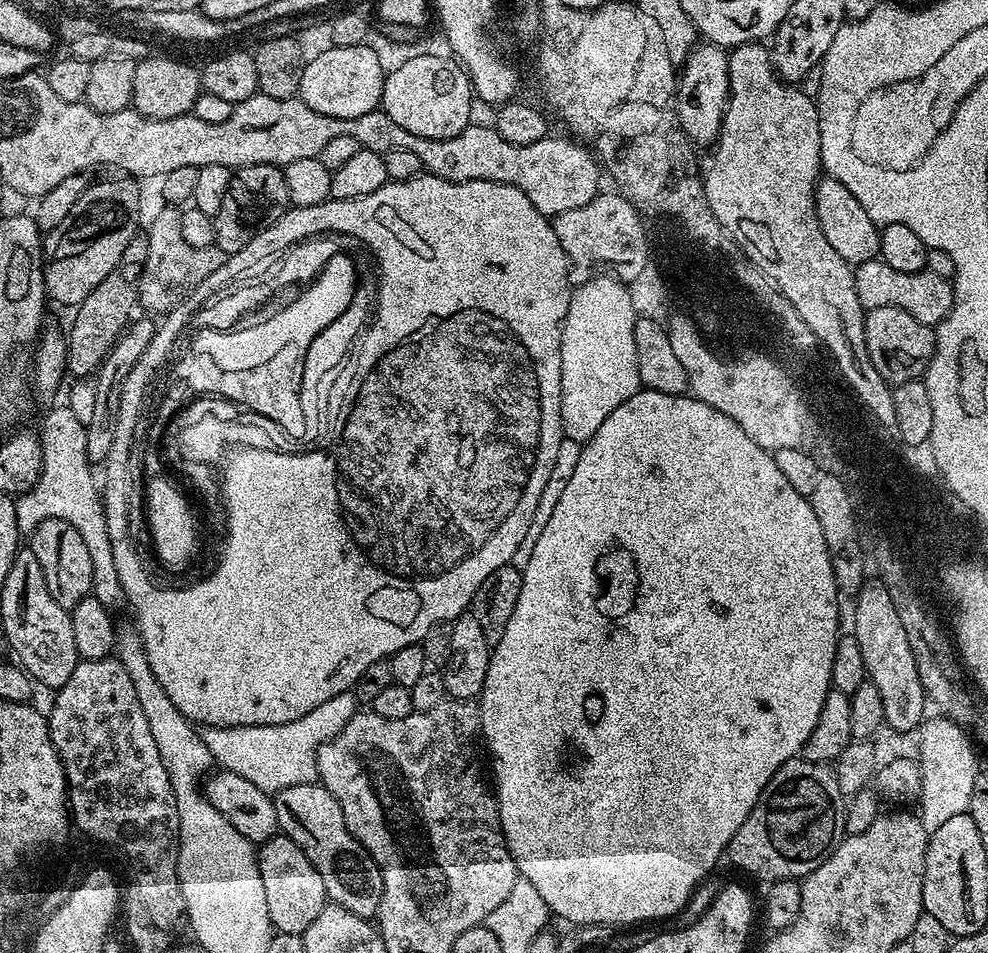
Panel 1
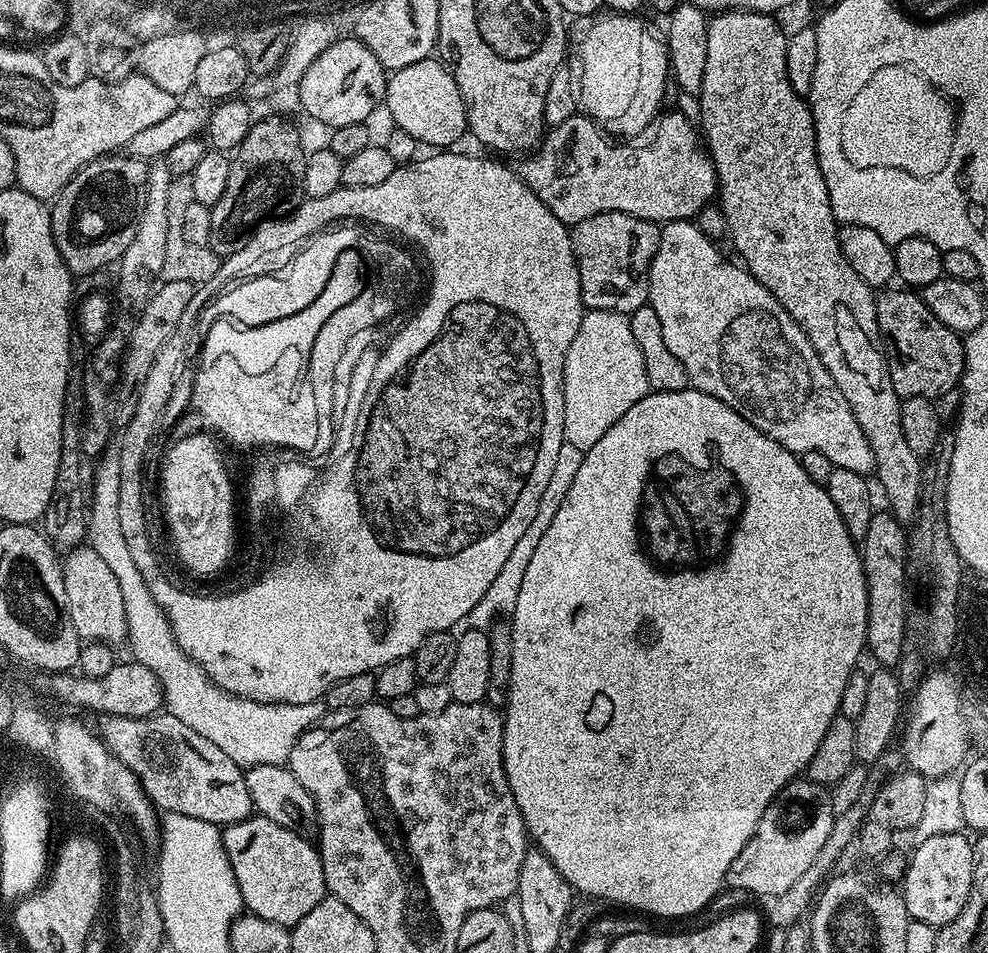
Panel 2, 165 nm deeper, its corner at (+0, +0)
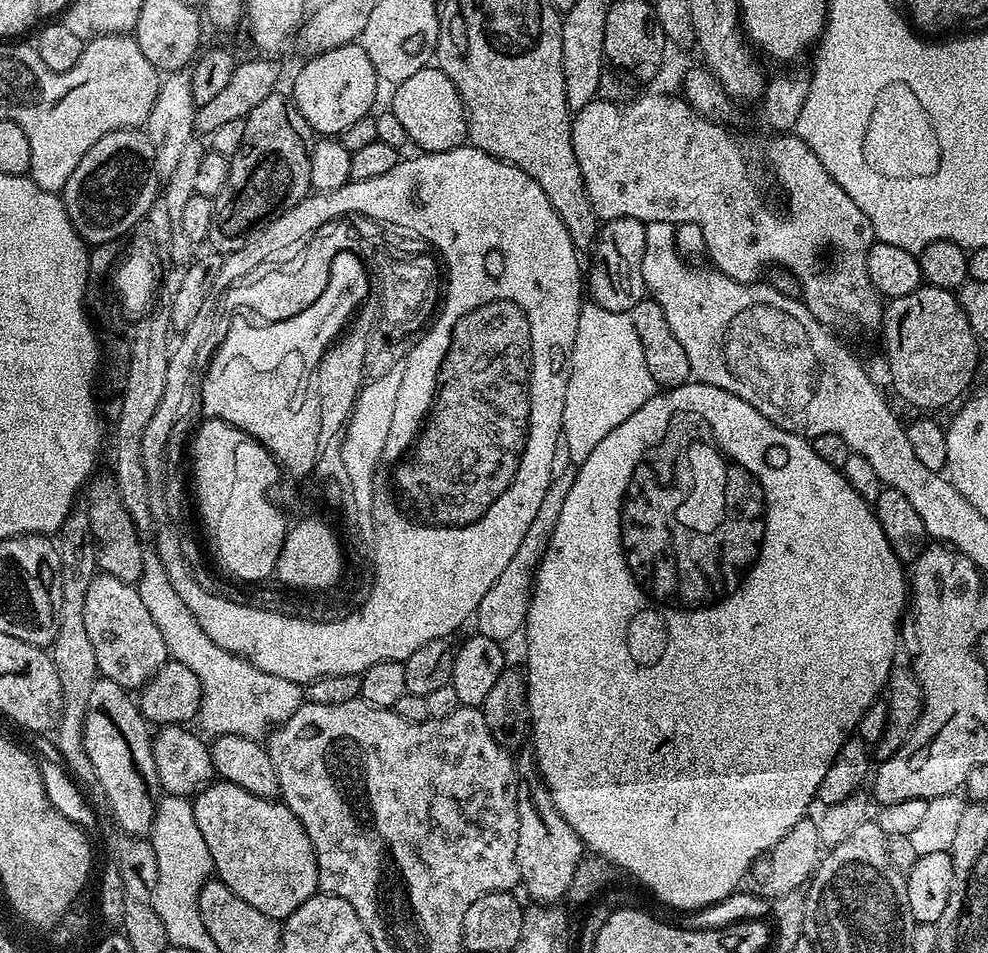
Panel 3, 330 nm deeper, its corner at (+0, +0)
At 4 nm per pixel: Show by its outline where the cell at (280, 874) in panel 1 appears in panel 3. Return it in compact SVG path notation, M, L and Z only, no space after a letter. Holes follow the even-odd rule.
M219 778L201 788L191 802L215 875L238 898L283 922L302 902L317 895L320 883L314 846L300 819L284 803L250 794Z

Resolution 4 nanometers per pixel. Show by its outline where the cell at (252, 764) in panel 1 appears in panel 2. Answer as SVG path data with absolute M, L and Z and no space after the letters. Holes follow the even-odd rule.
M111 444L97 459L94 486L90 488L88 506L88 546L101 555L118 578L118 587L122 589L122 607L126 610L128 623L127 647L132 647L131 659L135 663L154 670L158 682L164 691L163 707L167 715L178 718L185 726L190 726L202 738L214 742L218 750L234 758L244 770L267 764L287 765L290 750L300 740L302 733L321 723L326 716L323 699L305 704L263 704L253 700L243 700L240 696L231 696L222 690L207 674L195 664L172 637L172 627L166 618L164 609L158 606L150 594L142 573L131 557L130 546L123 537L119 522L119 485L121 482L121 450L119 445Z

